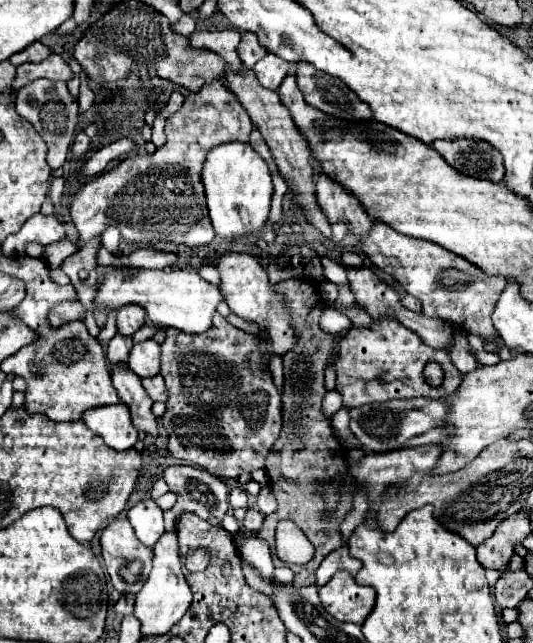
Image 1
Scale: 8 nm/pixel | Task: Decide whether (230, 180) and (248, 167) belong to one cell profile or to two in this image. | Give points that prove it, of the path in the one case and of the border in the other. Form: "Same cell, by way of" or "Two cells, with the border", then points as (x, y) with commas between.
Same cell, by way of (238, 170)

